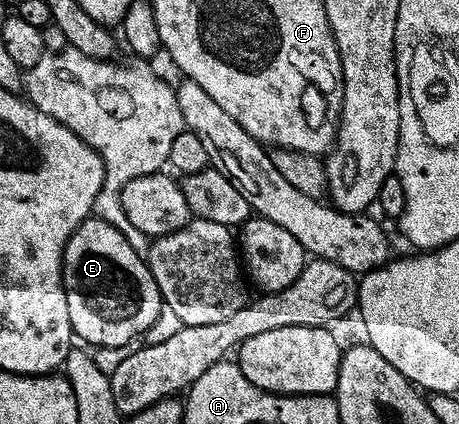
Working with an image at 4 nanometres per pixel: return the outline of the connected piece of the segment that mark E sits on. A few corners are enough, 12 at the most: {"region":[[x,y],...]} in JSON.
{"region":[[118,229],[66,242],[72,331],[88,346],[143,337],[162,305]]}

